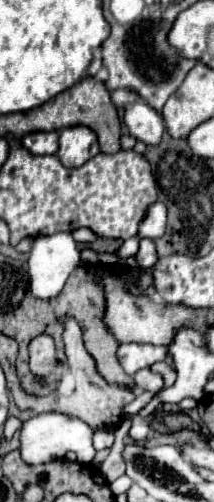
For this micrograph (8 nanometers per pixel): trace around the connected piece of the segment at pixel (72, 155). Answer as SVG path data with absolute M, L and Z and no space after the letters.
M73 125L59 131L57 157L65 167L81 167L99 153L97 133L85 125Z

